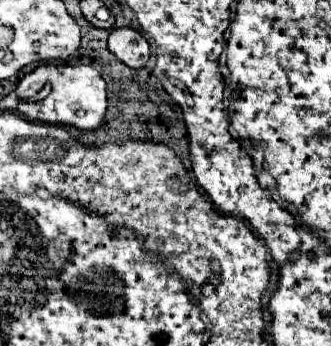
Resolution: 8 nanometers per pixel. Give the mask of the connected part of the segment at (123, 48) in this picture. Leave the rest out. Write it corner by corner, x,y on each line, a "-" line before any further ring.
129,27
113,29
109,35
109,51
117,55
127,67
141,69
149,61
149,43
147,39

